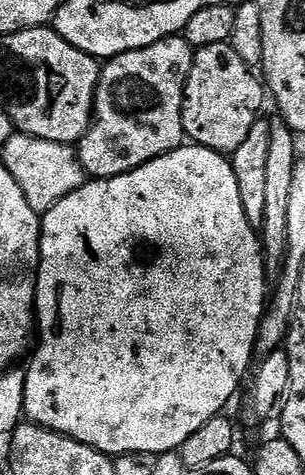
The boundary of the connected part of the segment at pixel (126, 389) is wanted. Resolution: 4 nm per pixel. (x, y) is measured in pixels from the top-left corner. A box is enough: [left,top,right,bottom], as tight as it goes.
[25,142,267,458]

